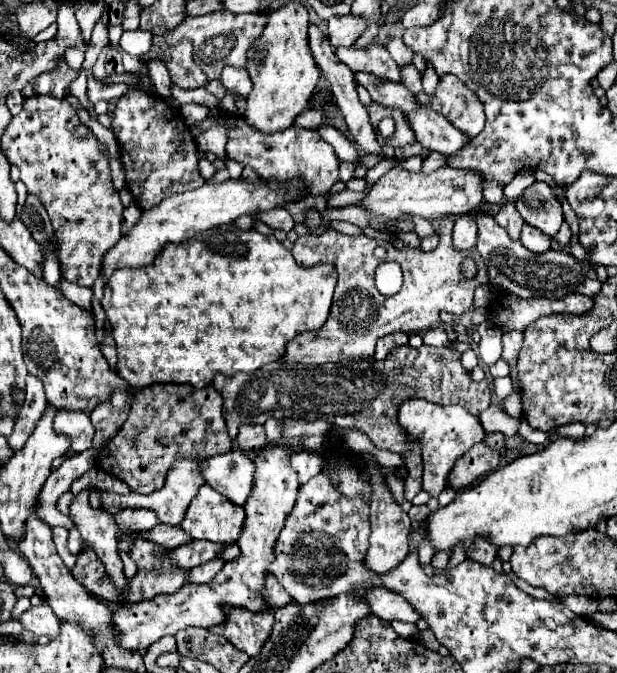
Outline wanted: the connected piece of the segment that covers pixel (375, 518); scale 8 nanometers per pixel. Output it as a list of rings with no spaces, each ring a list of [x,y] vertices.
[[[376,474],[376,478],[372,478],[372,488],[374,488],[374,496],[372,496],[372,504],[370,504],[372,534],[370,534],[370,548],[368,548],[364,564],[368,566],[368,570],[372,570],[376,574],[386,574],[388,570],[396,568],[408,556],[410,518],[406,512],[400,510],[400,506],[396,502],[392,502],[392,494],[384,486],[380,474]]]

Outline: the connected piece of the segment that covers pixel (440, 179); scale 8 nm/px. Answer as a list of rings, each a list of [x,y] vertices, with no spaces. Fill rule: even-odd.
[[[442,166],[432,174],[412,174],[400,168],[392,168],[386,172],[366,194],[366,198],[360,204],[344,206],[344,208],[332,208],[322,212],[324,226],[328,226],[334,220],[344,220],[352,222],[360,228],[368,226],[368,212],[370,216],[386,216],[386,218],[400,218],[404,216],[422,216],[430,220],[440,220],[440,218],[458,218],[466,216],[472,210],[480,208],[482,204],[482,192],[484,192],[484,182],[480,174],[474,170],[452,170],[452,166]]]

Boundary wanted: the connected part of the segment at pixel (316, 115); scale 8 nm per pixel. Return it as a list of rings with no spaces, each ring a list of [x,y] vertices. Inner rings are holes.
[[[306,110],[296,122],[294,126],[302,126],[302,128],[318,128],[320,124],[326,124],[326,114],[320,110]]]

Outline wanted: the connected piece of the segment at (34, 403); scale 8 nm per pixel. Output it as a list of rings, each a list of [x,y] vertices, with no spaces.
[[[32,374],[26,378],[26,400],[24,400],[24,406],[22,406],[18,418],[16,418],[14,432],[8,438],[8,442],[14,450],[20,450],[24,446],[26,438],[34,430],[36,422],[40,420],[40,416],[46,408],[46,394],[44,394],[42,386],[44,384],[40,382],[40,378],[32,378]]]

